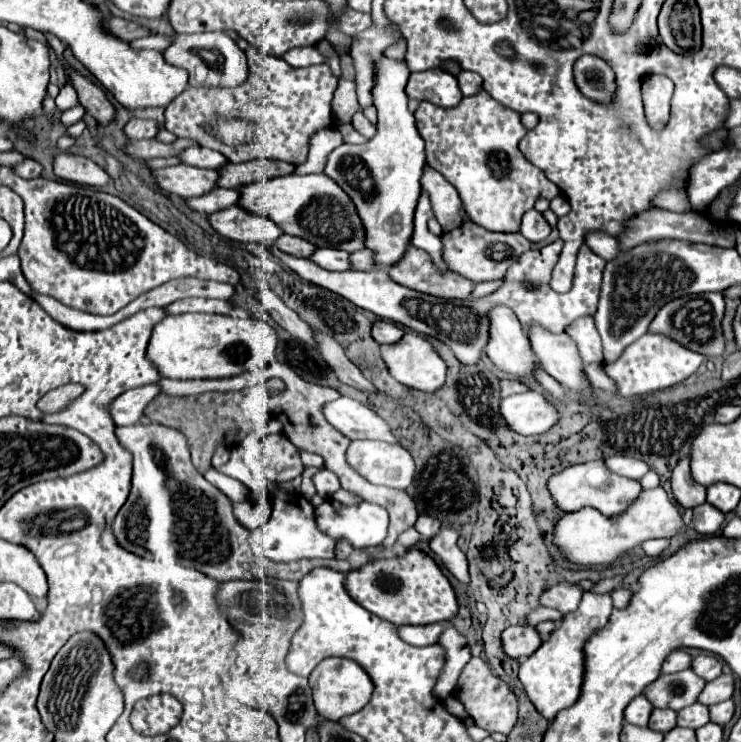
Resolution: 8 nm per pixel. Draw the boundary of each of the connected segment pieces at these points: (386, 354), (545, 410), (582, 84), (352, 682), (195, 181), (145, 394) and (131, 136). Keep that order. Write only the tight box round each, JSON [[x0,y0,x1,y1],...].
[[380,330,446,392],[500,392,558,436],[574,56,614,102],[308,658,374,720],[152,166,218,198],[110,384,160,426],[124,118,158,140]]

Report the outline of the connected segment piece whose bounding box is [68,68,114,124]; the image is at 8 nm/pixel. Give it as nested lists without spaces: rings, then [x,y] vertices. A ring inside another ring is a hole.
[[[68,68],[68,80],[78,92],[78,102],[100,122],[108,124],[114,118],[114,106],[108,102],[102,88],[98,88],[94,82],[78,74],[74,68]]]

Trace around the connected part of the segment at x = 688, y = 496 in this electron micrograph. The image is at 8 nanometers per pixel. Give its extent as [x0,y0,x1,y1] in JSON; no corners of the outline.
[672,458,706,508]

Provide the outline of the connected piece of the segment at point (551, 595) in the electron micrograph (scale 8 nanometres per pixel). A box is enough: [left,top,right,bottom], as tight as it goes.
[540,584,582,614]

